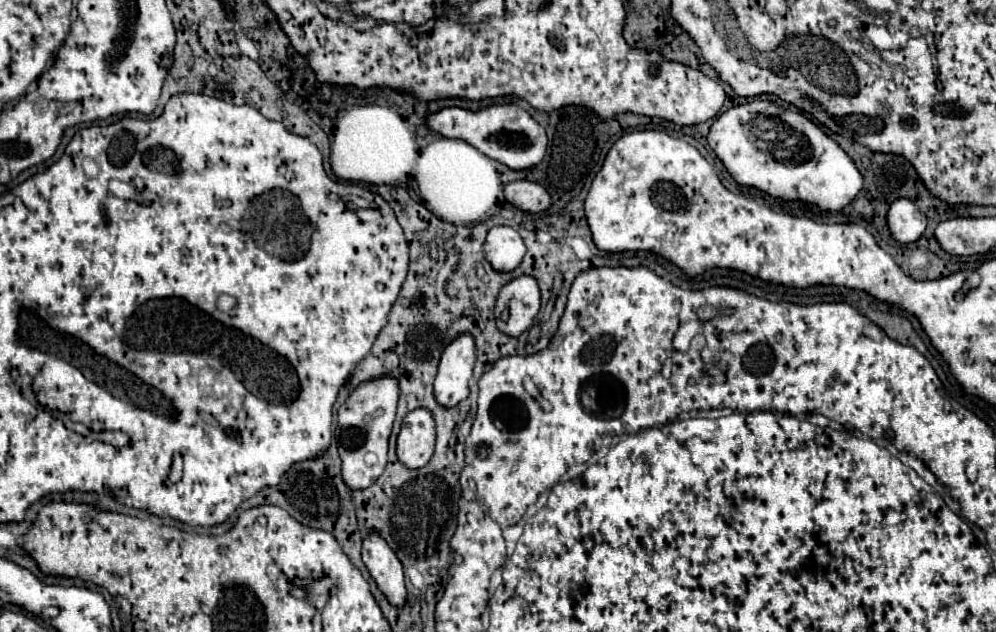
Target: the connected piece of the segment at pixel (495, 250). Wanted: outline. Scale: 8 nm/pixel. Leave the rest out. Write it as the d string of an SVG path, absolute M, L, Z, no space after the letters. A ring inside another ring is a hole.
M493 227L487 233L483 251L495 271L513 271L525 255L525 245L515 229Z

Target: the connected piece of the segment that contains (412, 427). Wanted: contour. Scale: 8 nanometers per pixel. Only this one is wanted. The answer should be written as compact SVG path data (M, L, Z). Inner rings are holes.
M419 407L411 411L401 425L401 433L397 437L397 457L409 469L419 469L429 463L435 449L437 425L429 409Z

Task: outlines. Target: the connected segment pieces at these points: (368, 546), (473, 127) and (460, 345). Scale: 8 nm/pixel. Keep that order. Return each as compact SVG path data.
M371 531L363 539L363 563L367 565L371 577L379 585L379 589L387 595L391 605L403 607L405 603L405 583L403 583L403 565L393 555L391 547L377 535L377 531Z
M491 105L477 113L465 111L459 107L449 107L439 113L429 115L429 127L445 137L465 139L473 147L477 147L487 157L507 165L509 169L531 169L539 165L545 157L547 135L545 129L521 107L517 105Z
M459 335L441 353L437 377L435 377L435 399L453 407L469 395L469 379L475 365L475 343L471 335Z

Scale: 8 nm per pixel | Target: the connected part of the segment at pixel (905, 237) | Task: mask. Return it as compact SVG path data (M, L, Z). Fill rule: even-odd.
M897 199L887 213L887 225L899 243L913 243L923 235L927 217L909 199Z

